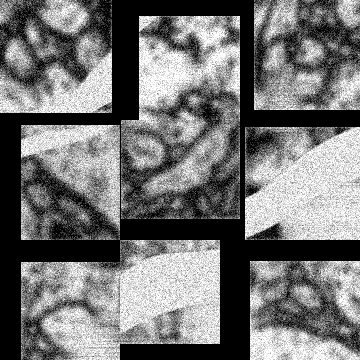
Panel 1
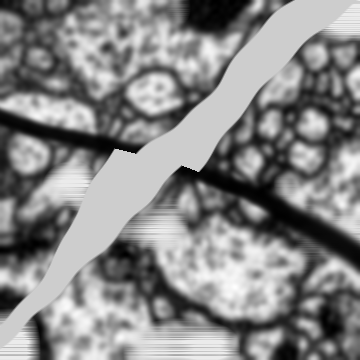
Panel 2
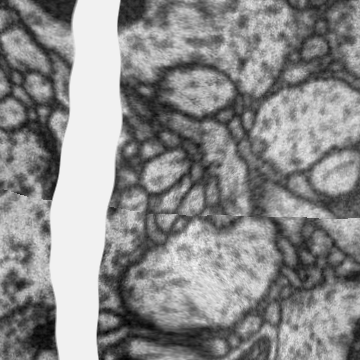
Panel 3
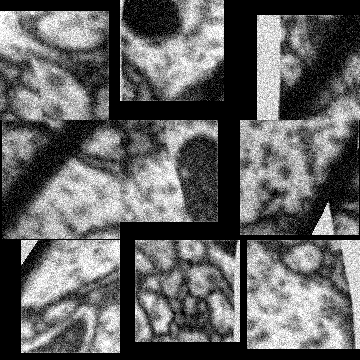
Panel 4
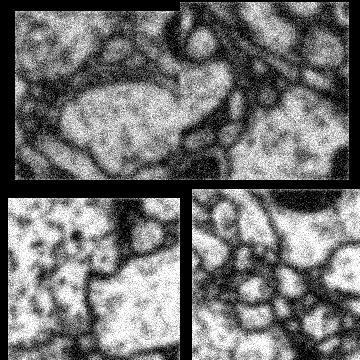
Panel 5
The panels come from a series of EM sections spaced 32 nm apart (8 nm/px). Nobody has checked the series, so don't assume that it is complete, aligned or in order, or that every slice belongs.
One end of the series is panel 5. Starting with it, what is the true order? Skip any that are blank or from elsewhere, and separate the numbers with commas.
5, 1, 2, 3, 4

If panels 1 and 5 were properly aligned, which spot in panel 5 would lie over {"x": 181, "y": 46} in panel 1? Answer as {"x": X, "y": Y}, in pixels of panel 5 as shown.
{"x": 106, "y": 279}

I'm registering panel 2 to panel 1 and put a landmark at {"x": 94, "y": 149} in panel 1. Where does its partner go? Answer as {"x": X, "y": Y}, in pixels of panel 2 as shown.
{"x": 212, "y": 262}

